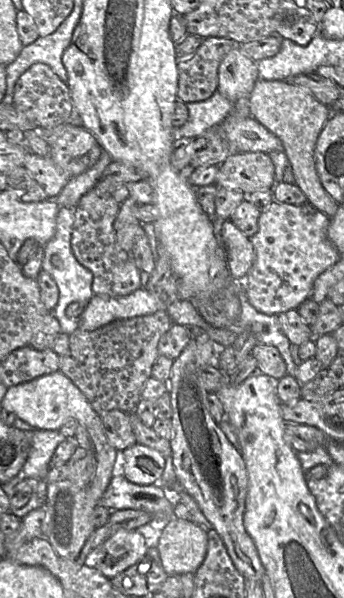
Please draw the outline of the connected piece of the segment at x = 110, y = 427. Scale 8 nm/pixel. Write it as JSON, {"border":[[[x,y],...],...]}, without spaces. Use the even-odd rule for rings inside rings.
{"border":[[[113,409],[100,416],[108,441],[116,450],[123,452],[137,443],[129,413]]]}

